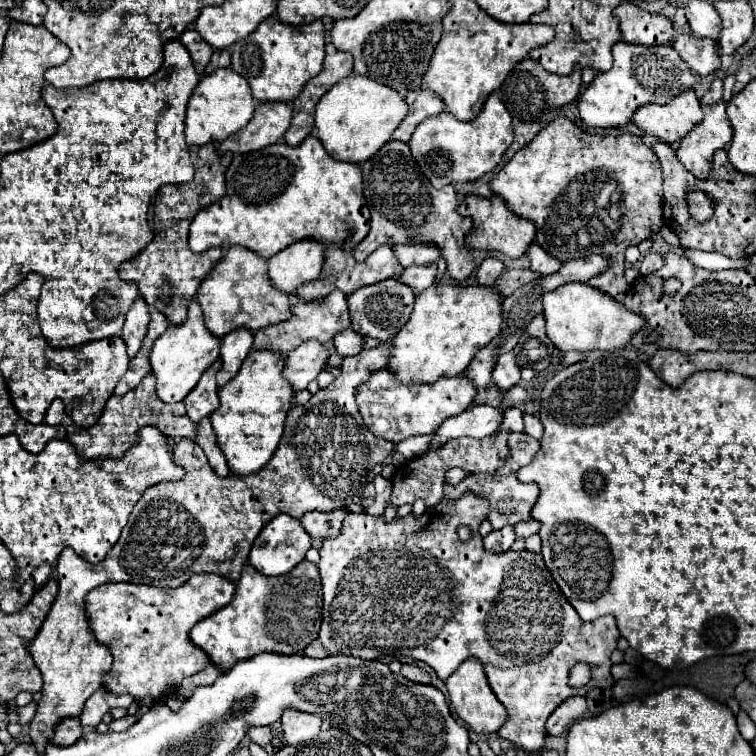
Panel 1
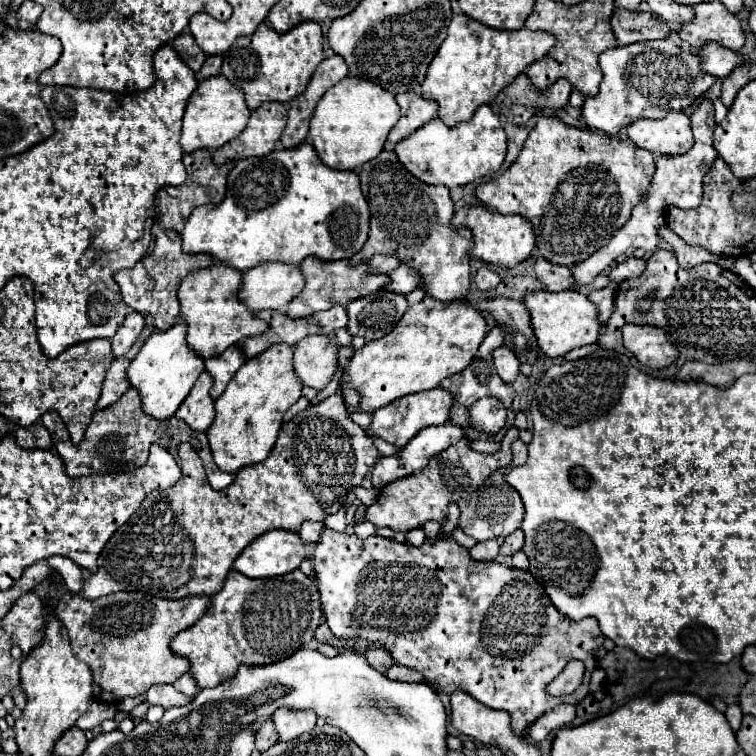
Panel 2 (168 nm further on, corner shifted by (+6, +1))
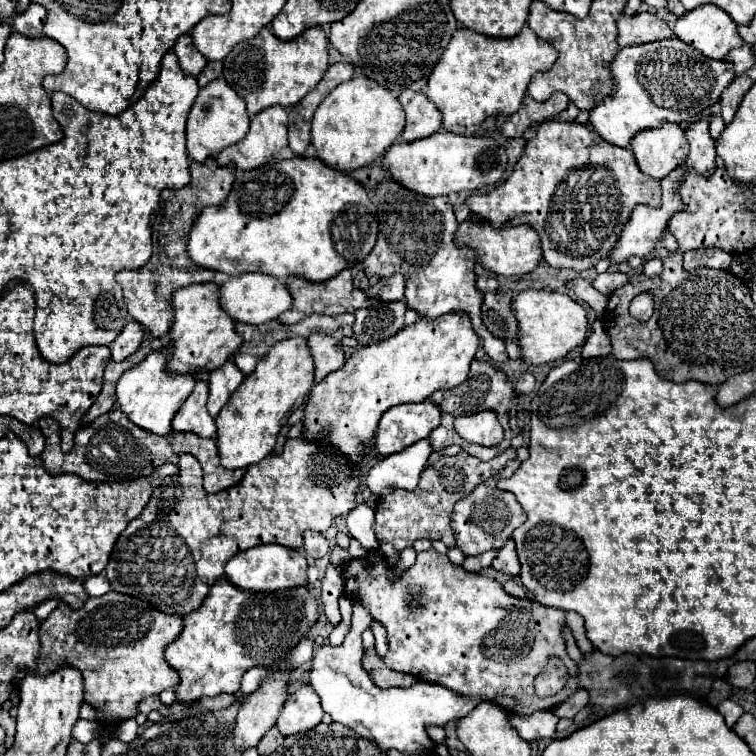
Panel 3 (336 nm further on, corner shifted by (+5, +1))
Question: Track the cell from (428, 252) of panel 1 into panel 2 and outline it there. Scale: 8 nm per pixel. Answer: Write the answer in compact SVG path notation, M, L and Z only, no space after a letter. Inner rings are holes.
M377 254L377 256L371 256L369 264L371 264L371 270L375 274L379 274L379 272L389 274L389 272L393 272L401 264L401 260L393 258L393 256L387 256L387 254Z

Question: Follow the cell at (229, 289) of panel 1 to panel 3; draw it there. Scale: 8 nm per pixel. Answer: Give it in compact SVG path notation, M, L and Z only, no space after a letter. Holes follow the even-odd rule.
M192 284L180 288L172 294L170 302L174 310L172 328L166 342L166 346L172 350L172 358L166 364L170 374L212 372L230 360L230 356L242 344L242 336L236 334L232 318L220 308L216 284Z

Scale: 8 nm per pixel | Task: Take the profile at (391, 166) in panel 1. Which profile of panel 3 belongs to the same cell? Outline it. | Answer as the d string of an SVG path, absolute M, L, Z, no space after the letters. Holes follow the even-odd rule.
M390 176L378 184L372 198L378 206L378 220L380 220L380 234L374 250L364 260L364 272L368 276L390 278L394 274L402 274L406 278L406 304L420 318L434 320L448 312L466 312L472 320L474 332L482 340L482 348L486 354L498 362L508 362L506 346L502 340L488 334L486 326L480 318L482 306L482 292L476 288L476 252L472 248L456 248L454 234L458 230L458 220L454 216L452 204L446 196L426 198L416 192L406 190Z

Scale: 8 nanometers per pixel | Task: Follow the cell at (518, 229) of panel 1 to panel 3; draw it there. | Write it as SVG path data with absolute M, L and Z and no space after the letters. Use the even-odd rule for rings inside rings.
M462 222L458 232L456 232L456 246L470 246L476 250L478 262L500 276L522 276L530 274L536 270L538 262L542 260L542 248L540 248L540 238L530 226L502 226L502 228L492 228L484 222Z

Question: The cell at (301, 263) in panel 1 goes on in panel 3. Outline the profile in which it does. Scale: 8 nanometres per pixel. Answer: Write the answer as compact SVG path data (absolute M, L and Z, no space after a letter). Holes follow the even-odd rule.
M240 274L240 276L230 276L220 288L220 306L234 322L244 322L244 324L264 324L268 320L276 320L282 312L290 310L292 298L288 288L274 276L268 274Z

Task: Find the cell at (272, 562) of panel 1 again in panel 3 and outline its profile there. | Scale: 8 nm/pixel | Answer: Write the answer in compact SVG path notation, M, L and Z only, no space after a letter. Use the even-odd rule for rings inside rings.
M262 544L236 554L226 564L226 580L246 592L278 592L294 586L306 586L306 556L280 544Z

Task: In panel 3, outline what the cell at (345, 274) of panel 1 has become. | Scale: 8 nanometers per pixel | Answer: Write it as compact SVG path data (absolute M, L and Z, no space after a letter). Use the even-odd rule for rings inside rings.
M342 270L338 276L330 278L328 282L322 282L322 284L312 284L312 282L306 282L306 280L296 278L296 276L288 276L284 280L284 284L292 294L292 308L278 318L282 324L296 324L304 316L310 316L312 312L338 316L338 314L344 314L344 312L356 312L360 308L370 308L372 306L372 300L362 290L354 288L352 278L350 278L350 270Z

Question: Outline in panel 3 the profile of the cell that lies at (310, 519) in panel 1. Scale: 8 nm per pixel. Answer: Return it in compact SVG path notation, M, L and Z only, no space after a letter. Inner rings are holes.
M306 532L304 534L304 552L310 558L322 558L330 552L330 542L320 532Z

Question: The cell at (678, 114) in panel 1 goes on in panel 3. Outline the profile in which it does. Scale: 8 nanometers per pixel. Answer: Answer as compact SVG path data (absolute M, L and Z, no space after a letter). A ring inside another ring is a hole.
M664 124L660 128L638 132L632 140L632 152L638 168L646 176L662 180L684 162L688 154L688 142L678 124Z

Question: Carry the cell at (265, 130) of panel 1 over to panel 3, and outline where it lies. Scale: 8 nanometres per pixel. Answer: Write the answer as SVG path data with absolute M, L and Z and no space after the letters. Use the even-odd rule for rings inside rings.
M270 106L256 114L244 140L224 148L218 154L218 164L236 164L240 170L258 168L278 156L288 146L288 112L282 106Z

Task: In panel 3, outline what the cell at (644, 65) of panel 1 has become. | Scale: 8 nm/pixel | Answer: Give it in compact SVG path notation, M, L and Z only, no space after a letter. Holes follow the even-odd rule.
M678 38L622 48L610 70L616 90L590 112L590 126L604 140L622 148L630 148L632 138L640 130L658 128L666 122L682 124L698 116L722 98L724 88L736 76L730 62L710 60Z

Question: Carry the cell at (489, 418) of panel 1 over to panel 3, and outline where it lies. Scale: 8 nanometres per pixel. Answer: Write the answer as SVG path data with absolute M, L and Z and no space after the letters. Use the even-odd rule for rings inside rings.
M422 440L398 454L386 456L372 466L366 486L374 496L386 496L392 492L392 488L414 490L430 454L430 440Z

